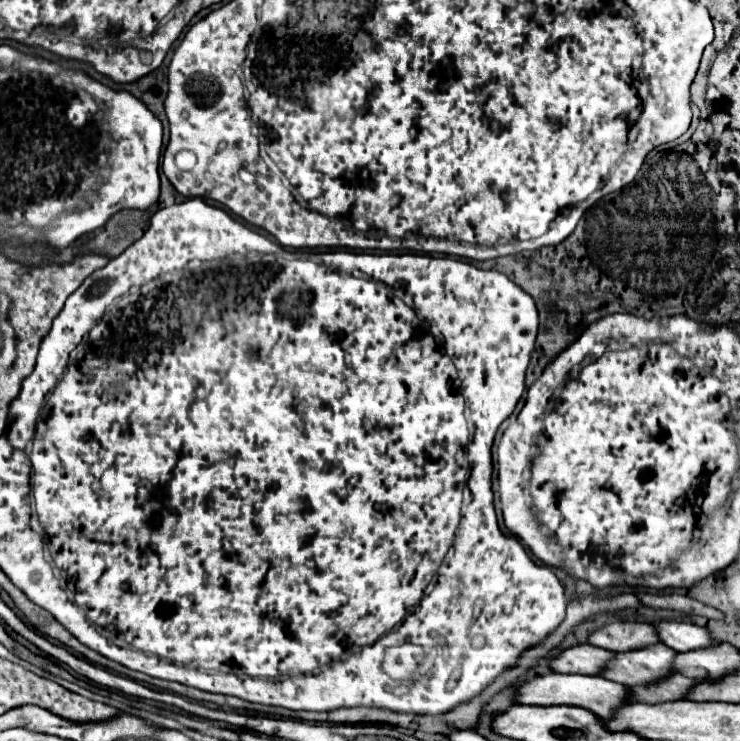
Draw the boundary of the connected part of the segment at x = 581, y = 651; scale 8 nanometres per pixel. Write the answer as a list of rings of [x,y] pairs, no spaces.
[[[574,644],[550,660],[550,670],[560,674],[590,674],[596,676],[614,654],[592,644]]]

